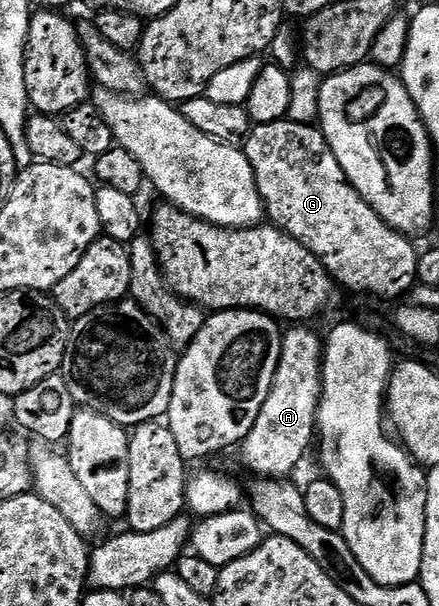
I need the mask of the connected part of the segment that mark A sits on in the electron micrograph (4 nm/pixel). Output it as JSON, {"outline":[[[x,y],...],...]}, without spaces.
{"outline":[[[291,326],[283,333],[281,362],[273,378],[273,390],[253,422],[253,430],[243,440],[243,456],[256,468],[256,473],[267,478],[287,478],[303,460],[307,451],[312,451],[319,423],[319,403],[323,393],[323,350],[321,336],[310,332],[307,326]]]}

